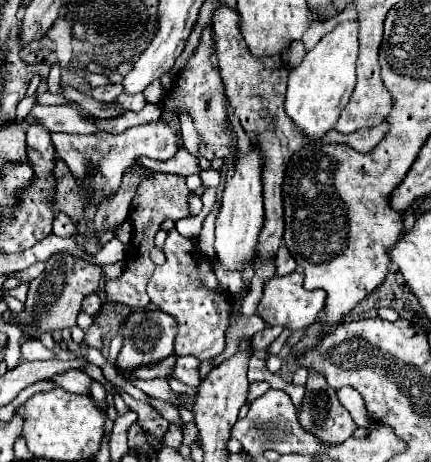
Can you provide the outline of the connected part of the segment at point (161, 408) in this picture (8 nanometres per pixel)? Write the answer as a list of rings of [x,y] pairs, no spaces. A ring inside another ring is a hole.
[[[151,399],[151,405],[169,421],[169,423],[177,423],[181,429],[185,429],[185,423],[181,421],[181,417],[179,417],[179,411],[173,407],[173,405],[169,405],[169,403],[163,403],[161,399]]]

